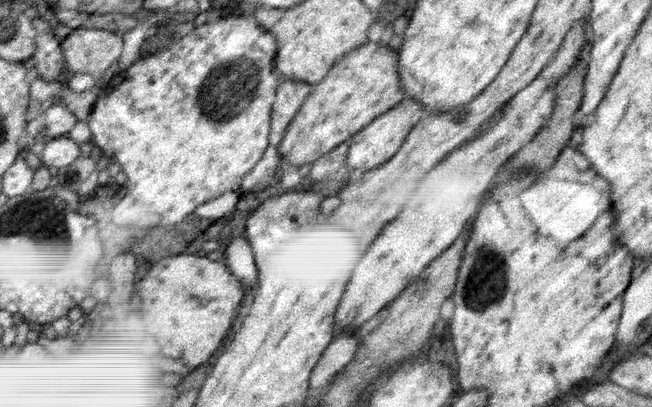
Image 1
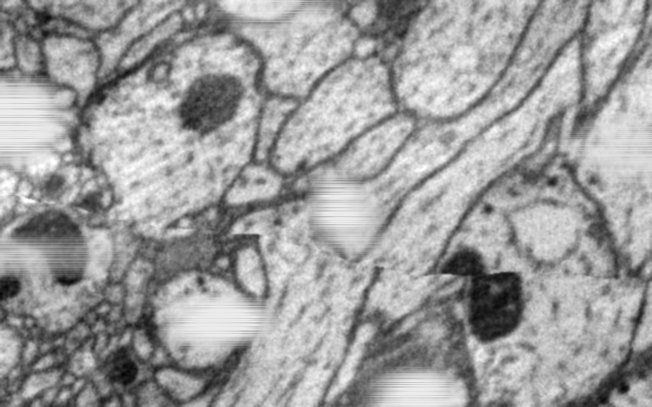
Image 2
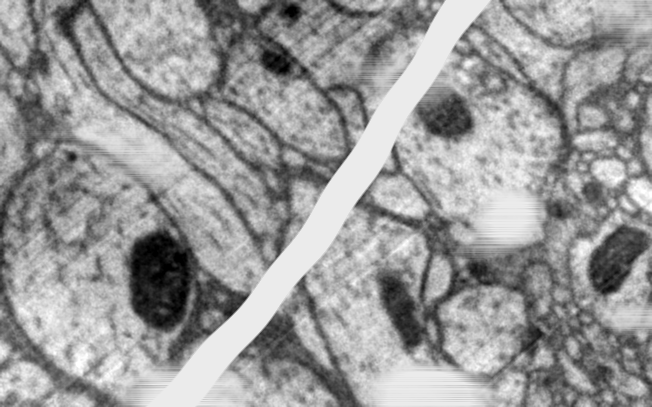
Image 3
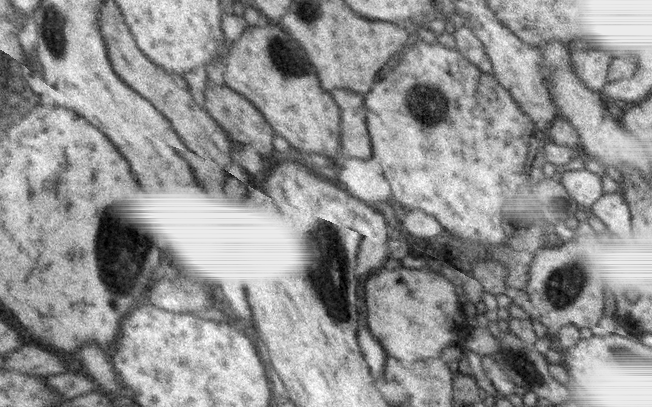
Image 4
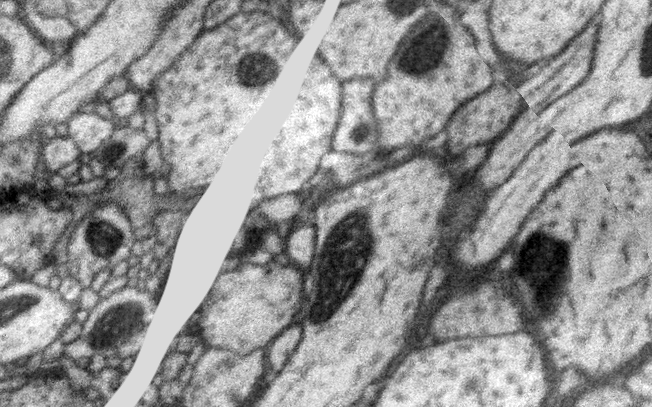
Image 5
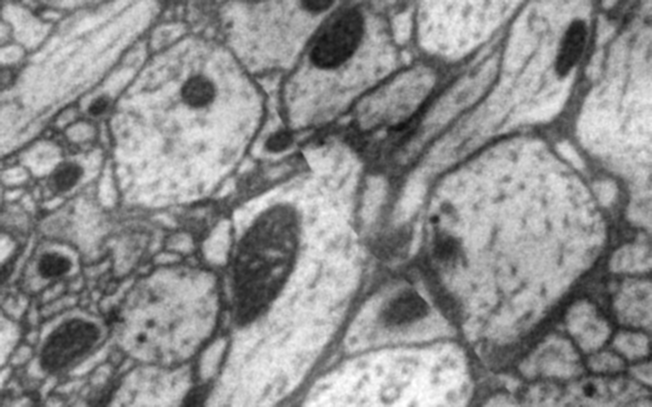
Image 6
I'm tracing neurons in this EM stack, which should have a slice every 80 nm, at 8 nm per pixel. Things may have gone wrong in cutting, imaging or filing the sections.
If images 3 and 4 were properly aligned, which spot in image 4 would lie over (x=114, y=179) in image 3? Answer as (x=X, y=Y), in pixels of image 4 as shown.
(x=90, y=147)

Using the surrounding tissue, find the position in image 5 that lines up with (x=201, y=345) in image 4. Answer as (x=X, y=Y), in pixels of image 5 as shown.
(x=455, y=366)

